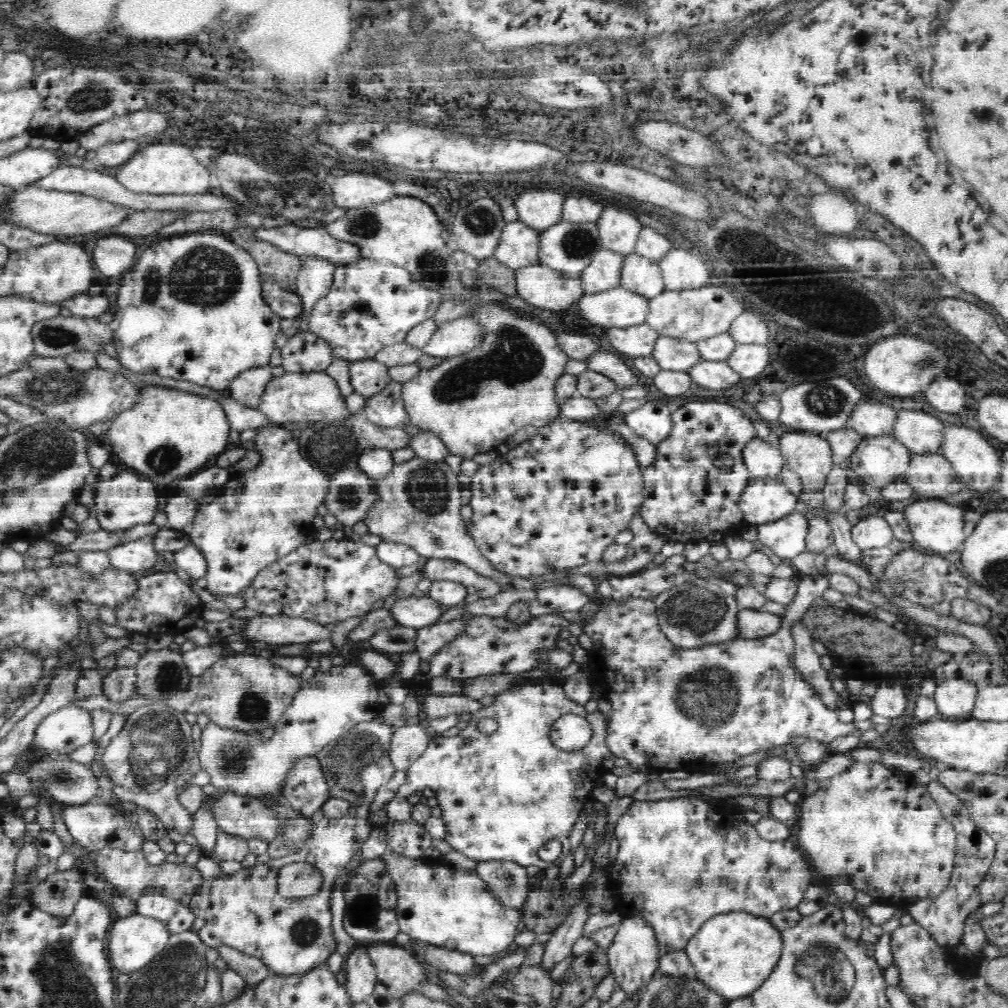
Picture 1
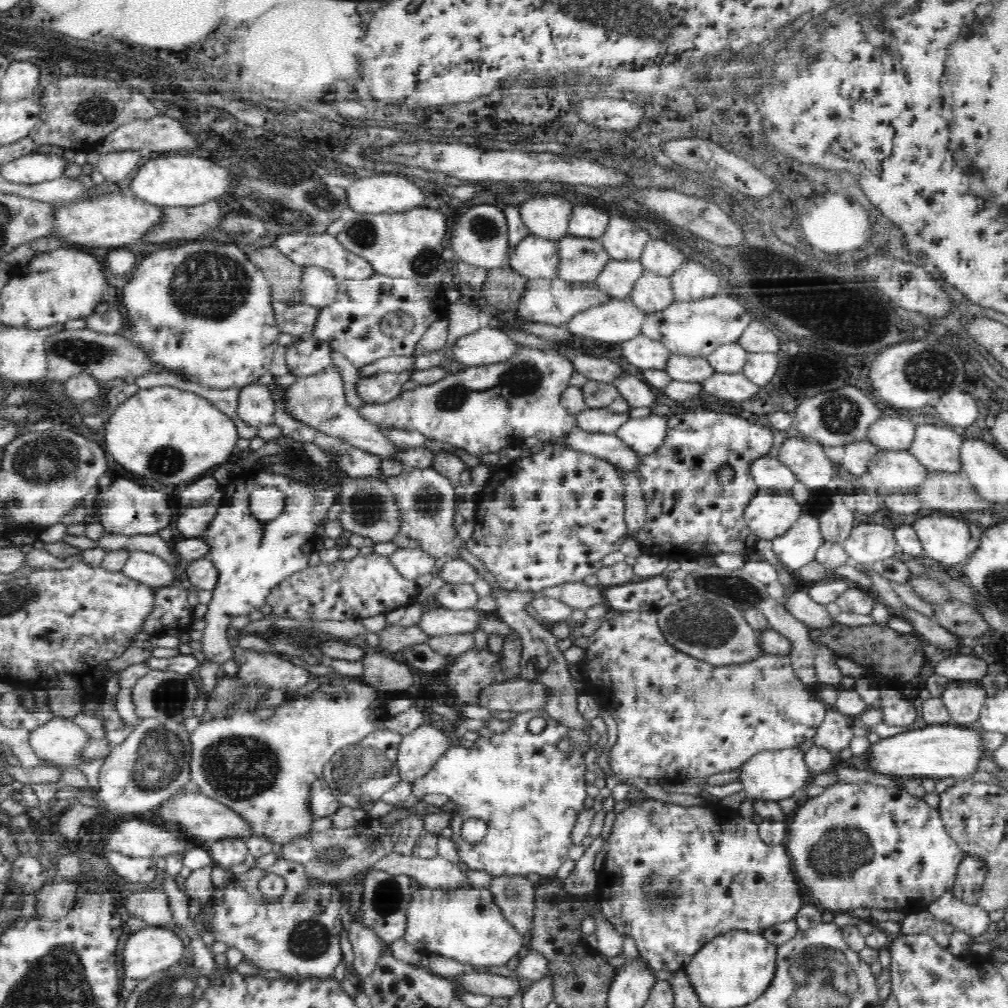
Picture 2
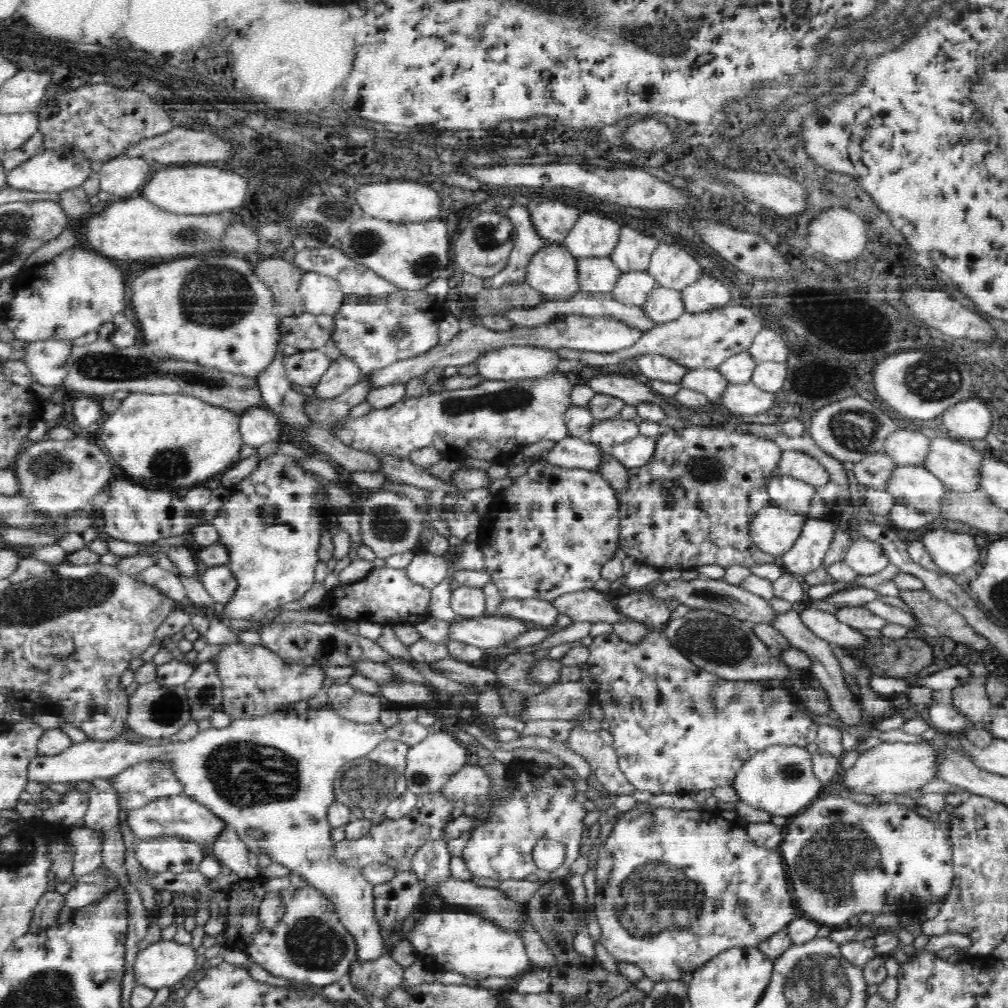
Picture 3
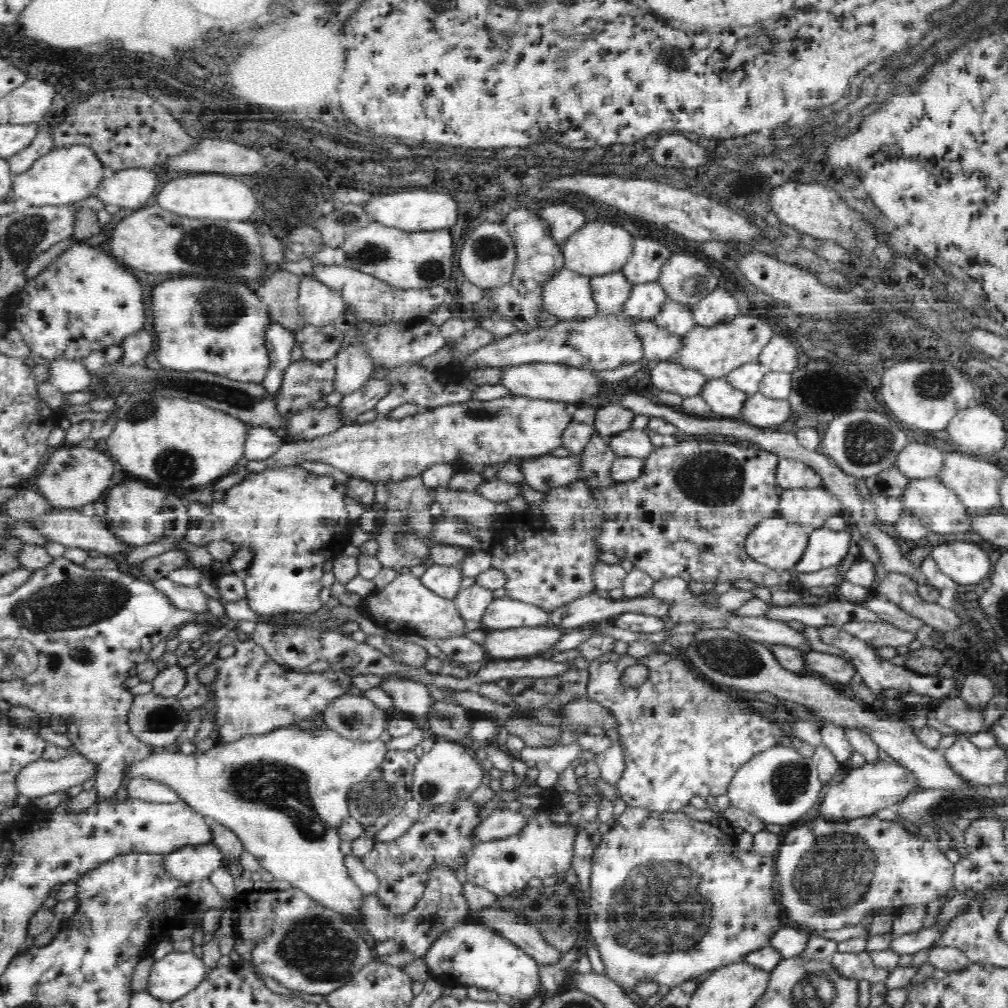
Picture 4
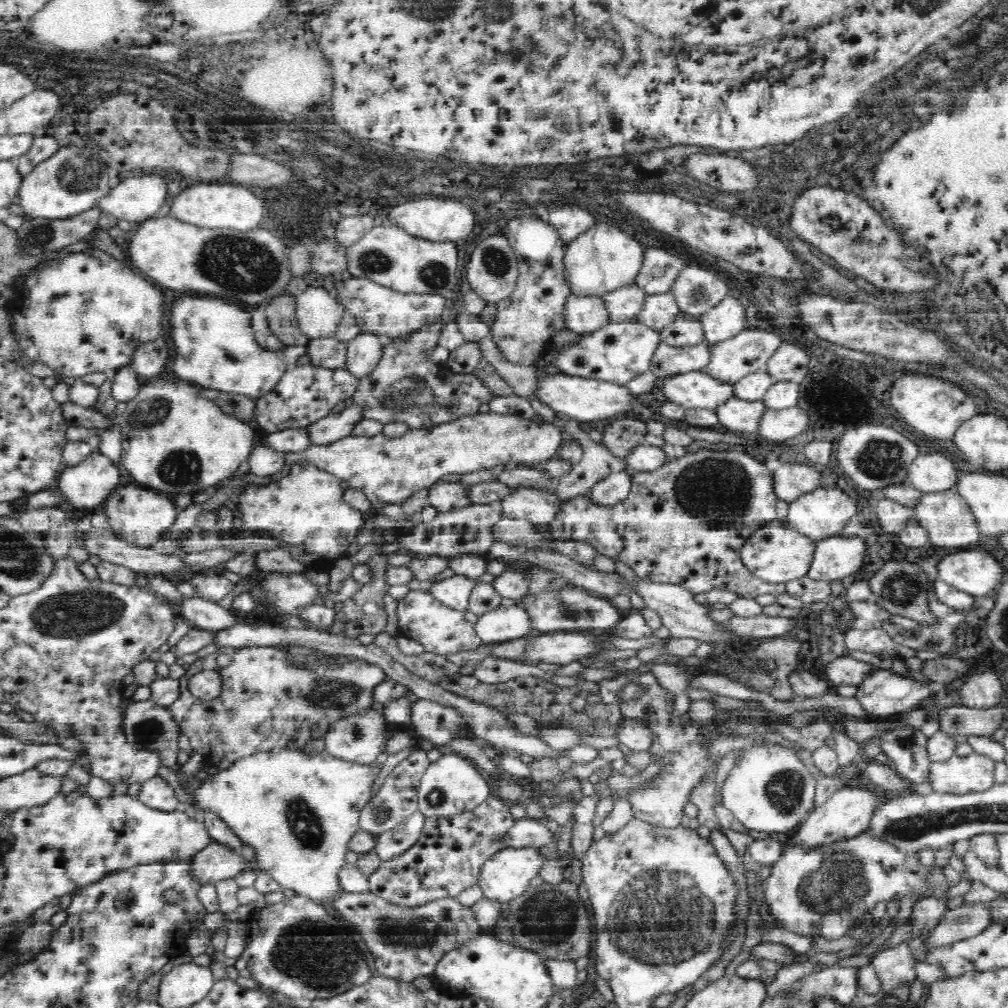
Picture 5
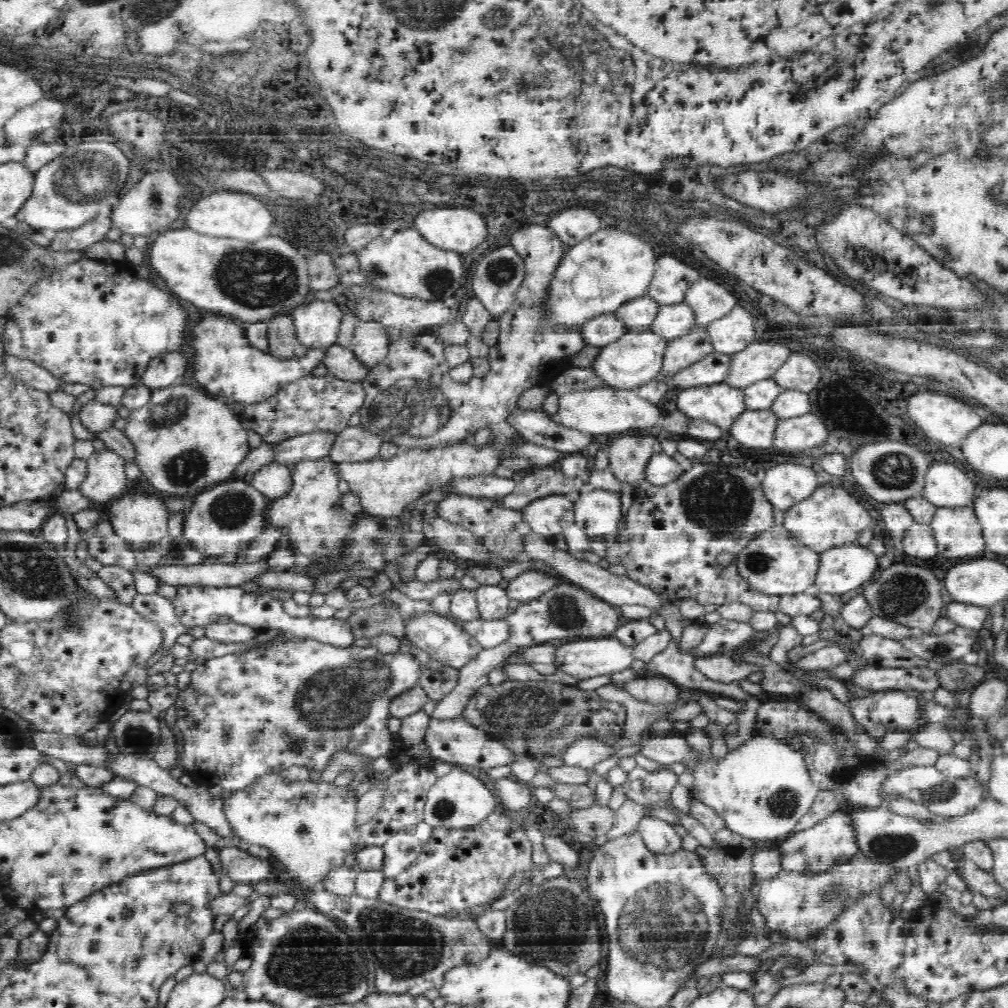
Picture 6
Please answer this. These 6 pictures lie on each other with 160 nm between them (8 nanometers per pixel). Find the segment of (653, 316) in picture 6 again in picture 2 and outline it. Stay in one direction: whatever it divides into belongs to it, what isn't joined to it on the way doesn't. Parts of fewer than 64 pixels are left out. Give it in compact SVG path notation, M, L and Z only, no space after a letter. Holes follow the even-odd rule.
M565 234L557 243L561 258L560 278L569 283L593 285L611 262L600 239L573 238Z

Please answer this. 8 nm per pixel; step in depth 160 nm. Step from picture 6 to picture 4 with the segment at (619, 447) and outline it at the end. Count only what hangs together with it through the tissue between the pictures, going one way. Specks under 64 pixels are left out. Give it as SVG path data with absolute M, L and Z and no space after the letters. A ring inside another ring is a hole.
M609 403L597 409L595 415L596 433L603 438L614 438L618 434L624 434L632 428L631 424L635 412L616 403Z

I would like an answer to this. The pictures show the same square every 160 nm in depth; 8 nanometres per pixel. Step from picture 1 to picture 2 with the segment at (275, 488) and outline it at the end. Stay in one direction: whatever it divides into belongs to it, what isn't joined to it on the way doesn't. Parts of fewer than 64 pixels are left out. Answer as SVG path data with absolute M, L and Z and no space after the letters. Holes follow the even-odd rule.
M314 464L305 467L306 470L312 470L318 477L307 483L302 483L302 481L294 481L294 479L284 474L275 474L273 471L260 470L260 476L242 480L248 486L246 488L244 488L244 484L238 486L238 494L240 496L236 500L232 496L232 504L222 503L222 506L219 506L218 512L210 521L205 533L200 537L210 548L210 552L206 556L212 560L219 572L215 587L211 590L212 598L207 604L208 609L203 617L206 626L203 629L201 650L210 660L216 660L218 664L225 664L227 666L232 661L233 647L228 643L228 638L226 637L226 630L230 627L232 618L234 616L248 615L254 612L254 610L258 610L260 606L264 606L264 598L270 594L270 591L275 586L278 586L287 576L298 572L308 564L310 556L308 554L292 554L292 544L296 544L296 538L298 538L298 542L302 542L300 538L312 538L315 535L314 532L316 532L318 524L322 522L323 518L327 517L330 506L337 501L338 487L330 480L328 475ZM250 482L256 482L256 488L258 486L276 487L285 495L286 503L284 510L274 520L264 522L256 519L252 515L252 511L250 510L250 492L253 492L253 488L250 488L252 486Z

